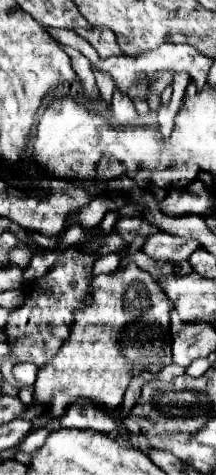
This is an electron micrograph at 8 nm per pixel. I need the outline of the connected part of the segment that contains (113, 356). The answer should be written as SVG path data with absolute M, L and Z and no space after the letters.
M128 264L114 274L94 276L92 288L92 304L76 312L74 332L70 332L70 338L62 344L58 354L38 370L34 399L50 403L44 412L48 418L62 416L76 398L92 398L102 402L108 412L111 408L116 410L122 406L124 392L136 374L160 372L172 362L170 310L174 306L162 294L162 286L158 286L156 278L136 264Z

